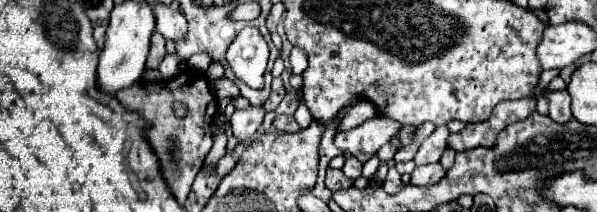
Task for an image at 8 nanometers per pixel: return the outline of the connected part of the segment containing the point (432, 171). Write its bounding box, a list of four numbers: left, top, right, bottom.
[411,164,445,186]

